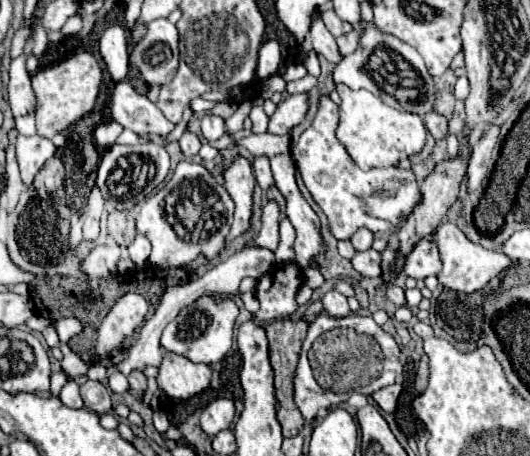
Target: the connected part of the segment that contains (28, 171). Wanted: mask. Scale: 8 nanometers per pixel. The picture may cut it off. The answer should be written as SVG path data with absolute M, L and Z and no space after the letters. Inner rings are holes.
M18 135L18 139L16 139L16 159L18 159L18 165L20 165L22 183L28 189L32 189L36 173L42 169L42 165L50 157L54 157L54 153L56 153L56 147L50 139L40 137L40 135L32 135L32 137Z

